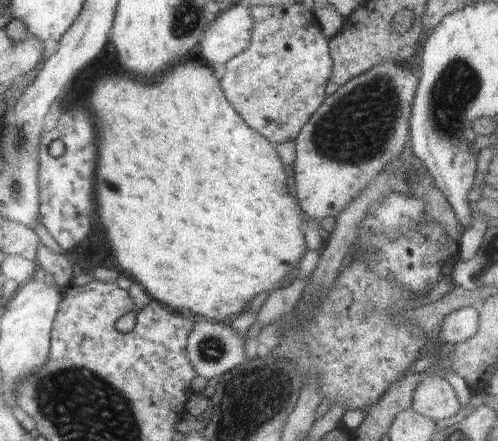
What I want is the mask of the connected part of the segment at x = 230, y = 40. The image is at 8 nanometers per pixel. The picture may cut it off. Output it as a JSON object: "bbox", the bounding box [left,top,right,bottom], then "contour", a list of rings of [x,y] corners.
{"bbox":[198,2,253,69],"contour":[[[238,2],[223,8],[214,23],[204,31],[198,49],[199,58],[214,69],[221,69],[231,58],[248,48],[251,41],[252,27],[253,16],[250,7]]]}

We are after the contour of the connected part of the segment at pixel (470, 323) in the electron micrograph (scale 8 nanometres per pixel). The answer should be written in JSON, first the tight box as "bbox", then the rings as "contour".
{"bbox":[439,307,479,343],"contour":[[[464,307],[451,312],[444,320],[439,337],[443,343],[460,343],[476,334],[479,326],[479,314],[476,307]]]}

